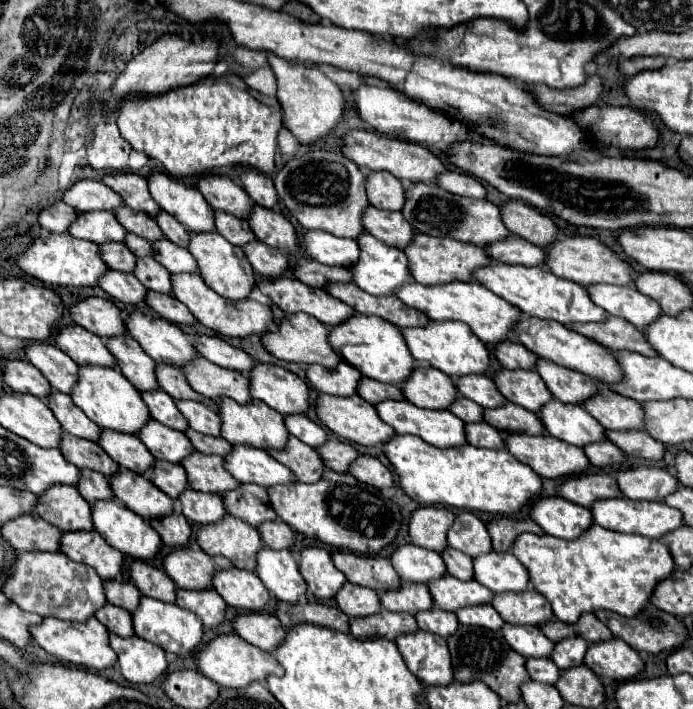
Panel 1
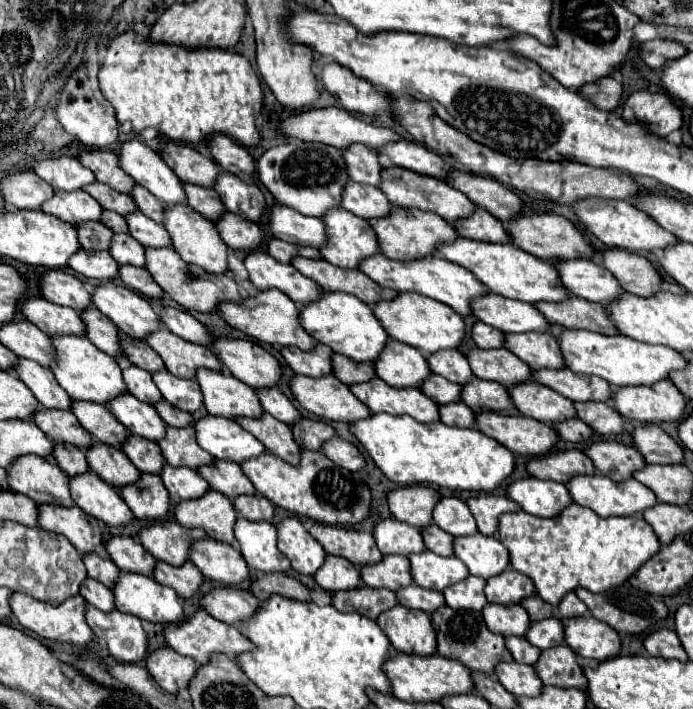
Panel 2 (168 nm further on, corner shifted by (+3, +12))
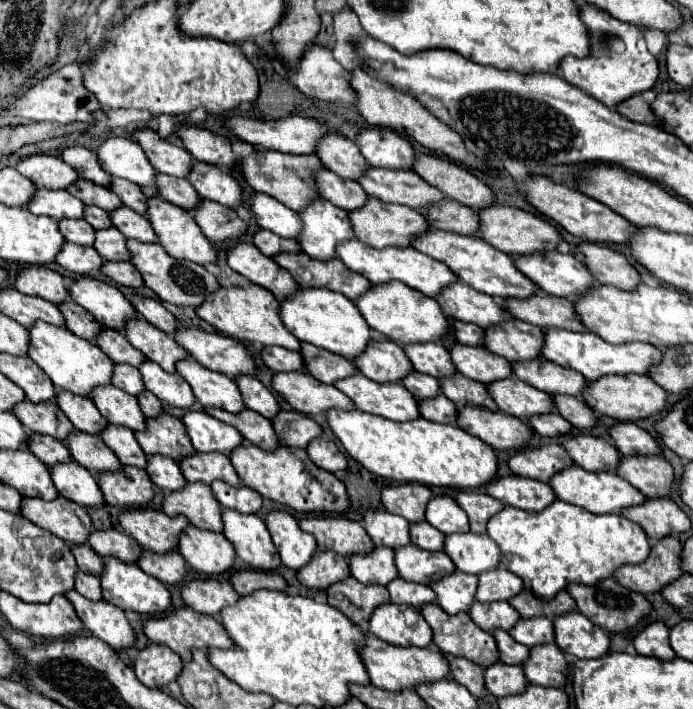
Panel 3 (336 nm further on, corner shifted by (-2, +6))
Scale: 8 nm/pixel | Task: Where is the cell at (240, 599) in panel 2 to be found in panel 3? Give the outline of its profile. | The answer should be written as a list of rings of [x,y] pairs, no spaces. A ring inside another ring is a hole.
[[[189,580],[181,584],[181,598],[185,606],[195,612],[217,616],[223,606],[231,606],[239,600],[233,586],[227,580]]]

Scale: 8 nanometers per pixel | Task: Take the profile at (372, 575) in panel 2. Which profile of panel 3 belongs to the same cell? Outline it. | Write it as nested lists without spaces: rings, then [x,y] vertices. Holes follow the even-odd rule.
[[[375,546],[369,554],[353,554],[349,556],[349,570],[363,584],[381,584],[387,586],[393,578],[399,576],[395,570],[393,548]]]

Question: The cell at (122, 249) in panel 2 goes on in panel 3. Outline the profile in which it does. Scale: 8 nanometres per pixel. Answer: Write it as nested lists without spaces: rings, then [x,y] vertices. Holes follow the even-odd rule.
[[[115,228],[95,230],[93,248],[99,252],[99,256],[103,260],[111,260],[111,262],[129,260],[127,238],[123,238],[123,234],[119,234],[119,230],[115,230]]]

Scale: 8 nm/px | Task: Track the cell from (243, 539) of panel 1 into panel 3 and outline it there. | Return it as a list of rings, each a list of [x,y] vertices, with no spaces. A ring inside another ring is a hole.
[[[187,482],[181,490],[173,490],[171,496],[163,500],[163,512],[167,516],[183,514],[197,528],[211,532],[223,532],[221,510],[211,488],[203,482]]]

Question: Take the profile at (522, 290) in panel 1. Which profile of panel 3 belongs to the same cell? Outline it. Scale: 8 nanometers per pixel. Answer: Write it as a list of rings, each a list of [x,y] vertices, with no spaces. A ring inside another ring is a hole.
[[[429,228],[427,232],[419,234],[417,238],[411,240],[411,246],[443,264],[449,266],[449,270],[465,284],[469,284],[471,288],[489,294],[489,296],[497,296],[497,298],[527,298],[533,292],[537,292],[537,286],[529,280],[523,278],[523,274],[519,274],[515,270],[515,264],[511,260],[509,254],[491,248],[491,244],[487,244],[483,238],[475,238],[475,236],[459,236],[453,232],[443,232],[443,230],[435,230]]]

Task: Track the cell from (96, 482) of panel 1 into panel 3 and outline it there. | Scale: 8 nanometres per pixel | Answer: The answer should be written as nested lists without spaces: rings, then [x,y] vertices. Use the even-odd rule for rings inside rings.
[[[29,434],[27,446],[47,466],[53,466],[55,462],[71,460],[71,454],[69,454],[67,446],[63,442],[59,442],[59,440],[55,440],[55,438],[51,438],[51,436]]]

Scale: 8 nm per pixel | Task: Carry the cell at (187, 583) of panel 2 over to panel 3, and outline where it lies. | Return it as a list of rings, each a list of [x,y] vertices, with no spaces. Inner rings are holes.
[[[143,550],[137,560],[137,566],[167,586],[179,584],[187,574],[185,560],[177,550],[171,550],[165,554]]]

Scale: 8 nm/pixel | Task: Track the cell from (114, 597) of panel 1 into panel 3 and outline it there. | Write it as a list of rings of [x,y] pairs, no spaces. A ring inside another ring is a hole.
[[[71,544],[69,546],[75,560],[77,560],[77,566],[83,570],[83,572],[89,572],[89,574],[95,574],[99,576],[99,570],[103,566],[103,560],[99,554],[95,554],[95,550],[91,550],[87,544]]]

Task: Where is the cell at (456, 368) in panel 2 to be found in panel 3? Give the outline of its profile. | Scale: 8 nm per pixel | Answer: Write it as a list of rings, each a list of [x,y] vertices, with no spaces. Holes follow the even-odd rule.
[[[425,342],[419,346],[403,346],[403,350],[417,372],[423,372],[423,374],[429,374],[435,378],[455,374],[455,368],[451,366],[451,360],[449,360],[449,352],[439,342]]]

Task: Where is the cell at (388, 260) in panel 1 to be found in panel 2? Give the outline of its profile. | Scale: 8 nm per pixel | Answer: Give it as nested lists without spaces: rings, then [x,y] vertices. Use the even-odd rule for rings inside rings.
[[[332,208],[330,214],[324,216],[326,226],[330,228],[330,244],[322,248],[324,260],[338,268],[358,270],[360,262],[364,258],[370,258],[380,252],[380,242],[376,238],[374,228],[354,216],[352,212],[346,212],[344,208]]]

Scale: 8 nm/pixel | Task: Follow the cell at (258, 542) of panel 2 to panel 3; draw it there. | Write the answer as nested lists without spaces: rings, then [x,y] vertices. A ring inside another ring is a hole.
[[[225,508],[221,518],[223,536],[233,544],[239,560],[259,570],[273,570],[281,564],[269,530],[257,514],[241,514],[237,510]]]

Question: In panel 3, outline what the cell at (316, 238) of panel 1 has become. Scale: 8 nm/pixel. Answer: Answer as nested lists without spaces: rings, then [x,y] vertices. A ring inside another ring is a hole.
[[[255,194],[251,198],[251,212],[261,228],[267,228],[283,238],[297,238],[301,230],[297,212],[267,194]]]

